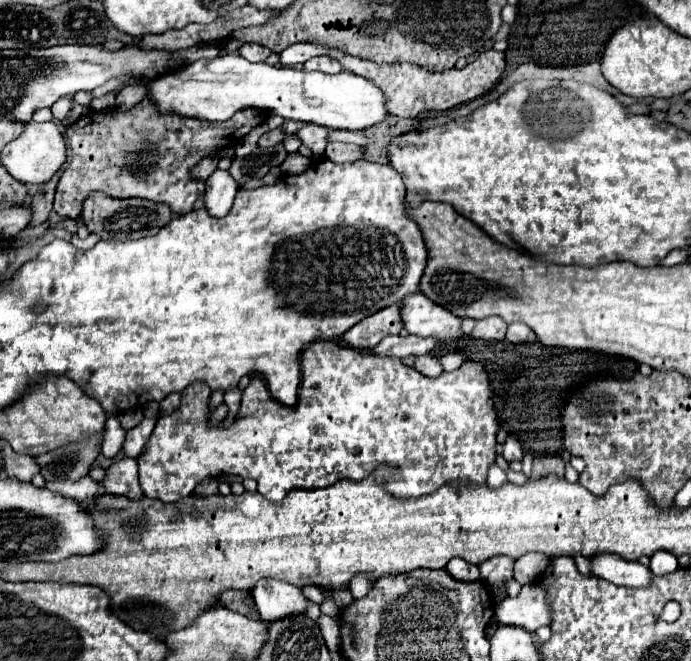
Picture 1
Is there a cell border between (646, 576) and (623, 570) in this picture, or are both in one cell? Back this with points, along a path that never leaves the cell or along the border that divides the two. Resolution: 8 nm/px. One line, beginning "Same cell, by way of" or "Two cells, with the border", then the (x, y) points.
Same cell, by way of (635, 571)

